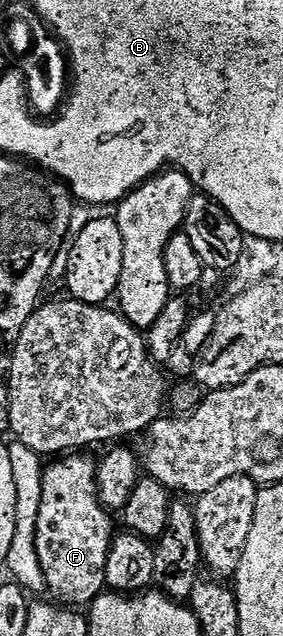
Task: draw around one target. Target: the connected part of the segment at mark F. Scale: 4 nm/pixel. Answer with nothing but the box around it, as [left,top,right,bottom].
[36,454,117,609]

